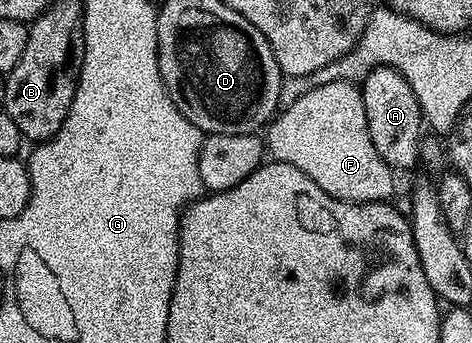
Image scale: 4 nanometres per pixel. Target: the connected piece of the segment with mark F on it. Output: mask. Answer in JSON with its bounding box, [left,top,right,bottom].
[267,81,394,201]

